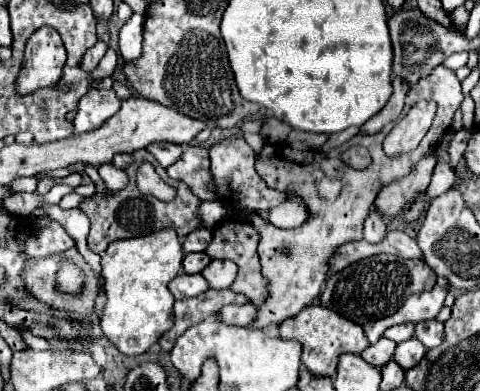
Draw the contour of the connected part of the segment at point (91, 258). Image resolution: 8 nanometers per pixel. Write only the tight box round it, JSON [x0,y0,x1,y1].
[45,206,101,274]

